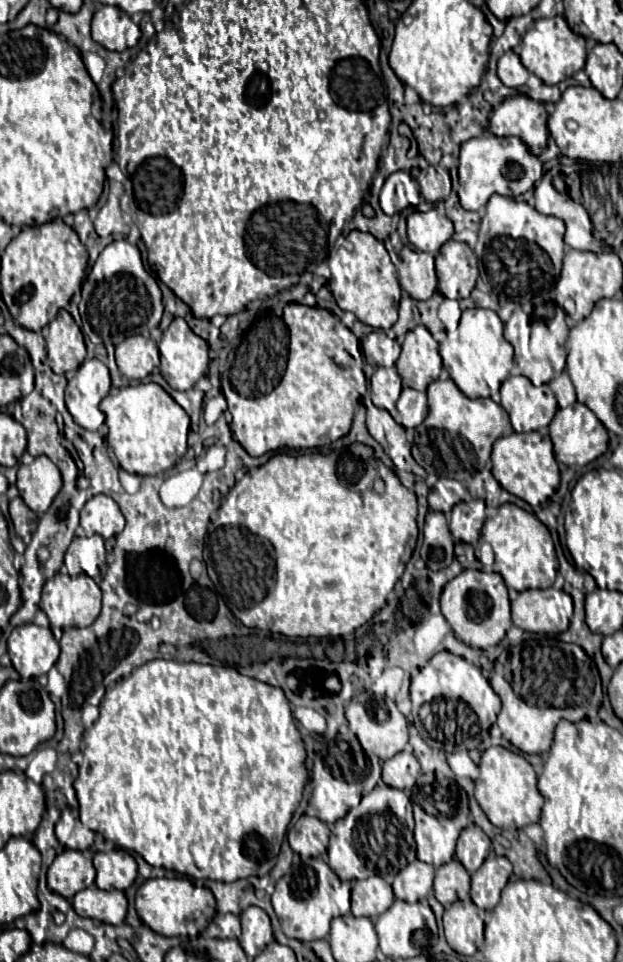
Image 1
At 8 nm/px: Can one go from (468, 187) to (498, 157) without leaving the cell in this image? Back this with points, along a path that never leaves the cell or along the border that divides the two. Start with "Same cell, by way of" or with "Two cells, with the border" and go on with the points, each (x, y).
Same cell, by way of (482, 166)

